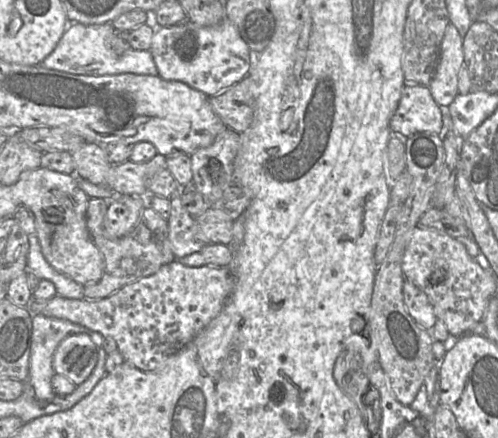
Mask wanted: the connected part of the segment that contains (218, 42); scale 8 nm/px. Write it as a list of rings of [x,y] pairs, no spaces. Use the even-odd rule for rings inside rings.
[[[227,18],[208,27],[191,21],[161,27],[154,33],[150,52],[161,78],[184,82],[208,97],[228,89],[248,75],[255,55]]]

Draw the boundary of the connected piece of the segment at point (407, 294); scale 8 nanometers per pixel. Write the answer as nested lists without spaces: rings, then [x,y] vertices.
[[[412,282],[403,284],[403,300],[410,316],[423,329],[431,331],[437,317],[427,295]]]

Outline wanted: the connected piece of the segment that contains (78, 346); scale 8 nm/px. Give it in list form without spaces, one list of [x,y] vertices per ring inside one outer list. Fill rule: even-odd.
[[[86,333],[71,334],[58,345],[53,356],[55,374],[70,379],[76,386],[82,384],[93,371],[98,359],[98,348]]]

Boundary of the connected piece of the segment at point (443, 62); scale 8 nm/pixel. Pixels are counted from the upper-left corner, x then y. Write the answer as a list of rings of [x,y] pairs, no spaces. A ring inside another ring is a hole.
[[[450,22],[441,43],[440,59],[428,87],[439,106],[449,106],[459,94],[459,71],[464,65],[463,37]]]

